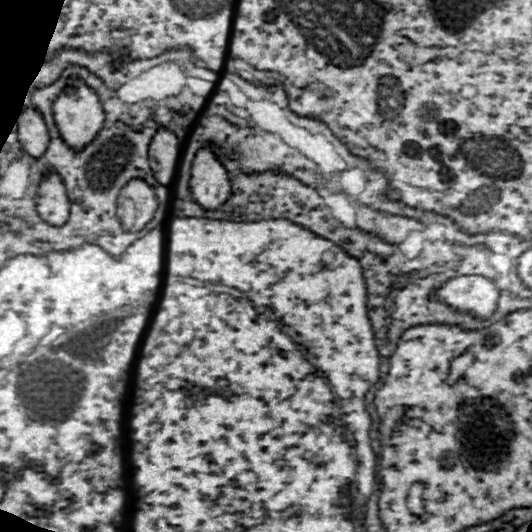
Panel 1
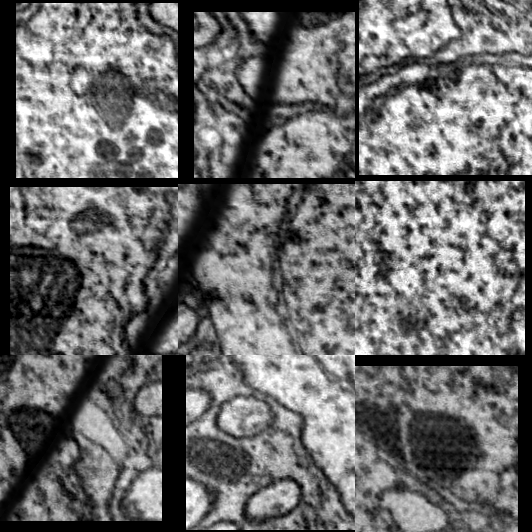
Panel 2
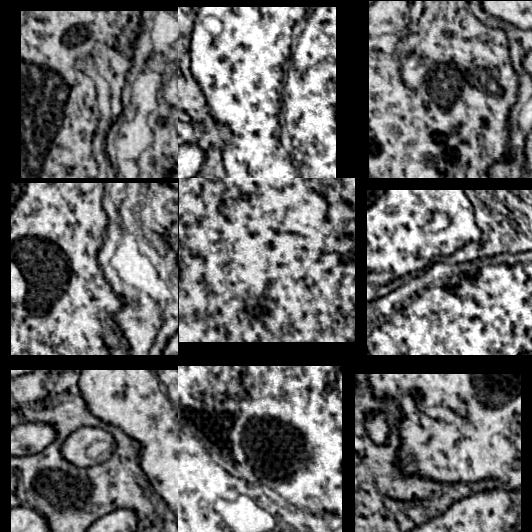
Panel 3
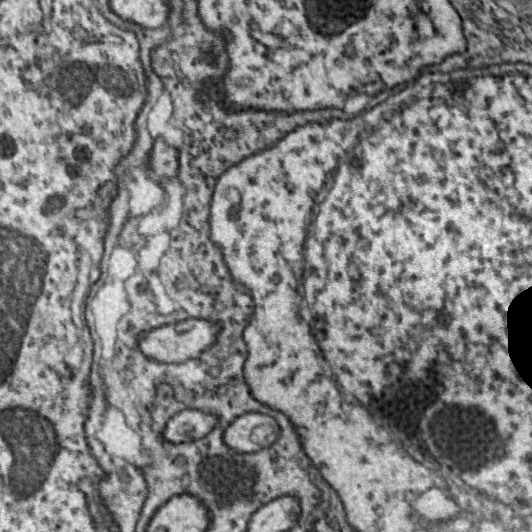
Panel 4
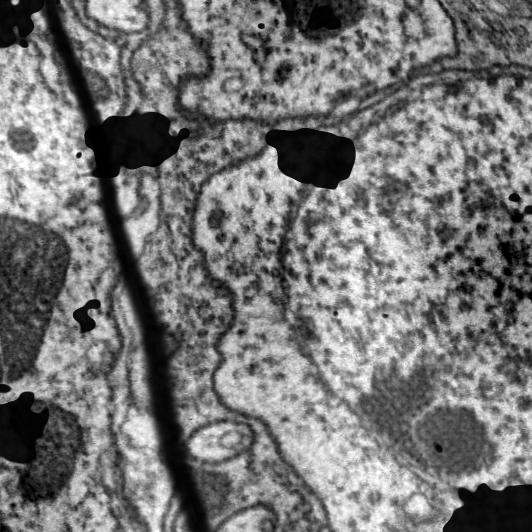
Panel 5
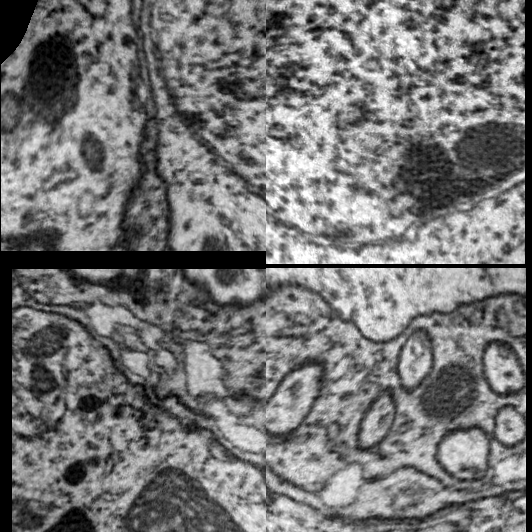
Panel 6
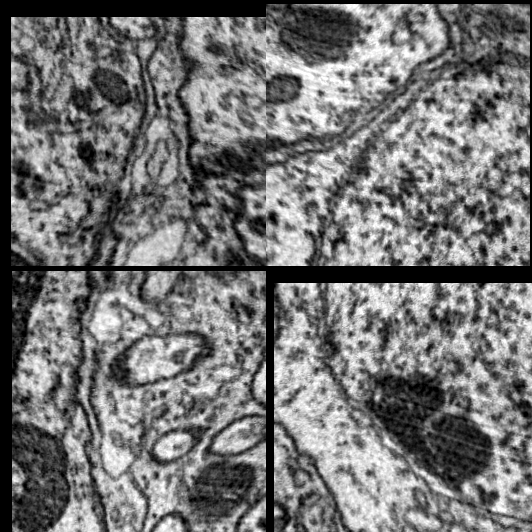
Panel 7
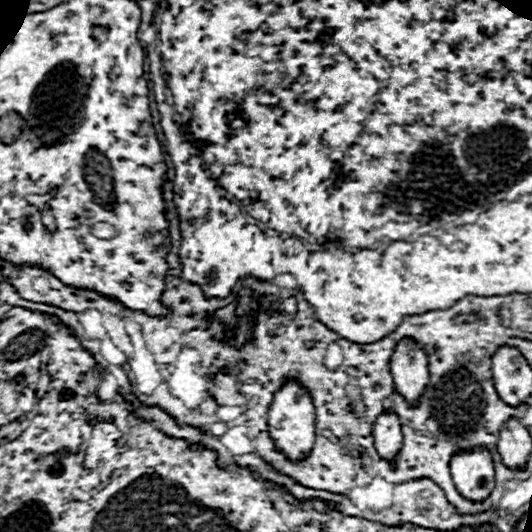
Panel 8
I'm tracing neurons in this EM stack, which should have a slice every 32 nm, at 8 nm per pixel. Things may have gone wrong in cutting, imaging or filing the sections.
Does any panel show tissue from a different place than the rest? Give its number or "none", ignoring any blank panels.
none

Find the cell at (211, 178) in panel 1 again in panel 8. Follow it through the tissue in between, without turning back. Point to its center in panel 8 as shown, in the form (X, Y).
(292, 419)

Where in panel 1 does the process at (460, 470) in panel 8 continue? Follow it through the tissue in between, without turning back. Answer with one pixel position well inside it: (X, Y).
(78, 115)

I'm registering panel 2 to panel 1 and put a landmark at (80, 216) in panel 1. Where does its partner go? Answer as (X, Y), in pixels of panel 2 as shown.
(282, 465)

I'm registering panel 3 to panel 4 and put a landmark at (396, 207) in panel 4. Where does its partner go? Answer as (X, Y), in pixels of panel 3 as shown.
(219, 193)

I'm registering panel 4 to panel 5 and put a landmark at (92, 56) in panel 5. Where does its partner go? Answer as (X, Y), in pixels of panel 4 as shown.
(112, 51)

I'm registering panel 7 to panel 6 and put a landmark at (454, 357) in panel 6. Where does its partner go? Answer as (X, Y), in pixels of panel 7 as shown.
(260, 466)

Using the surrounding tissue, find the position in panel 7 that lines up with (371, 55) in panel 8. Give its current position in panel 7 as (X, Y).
(499, 290)

